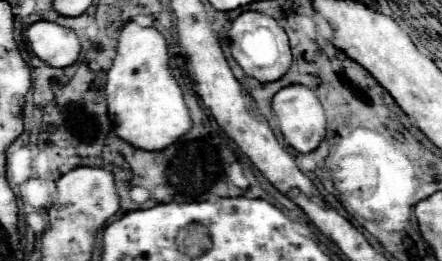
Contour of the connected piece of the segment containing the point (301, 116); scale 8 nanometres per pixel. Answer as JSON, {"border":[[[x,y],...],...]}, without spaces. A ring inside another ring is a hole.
{"border":[[[288,85],[272,97],[272,109],[278,115],[278,125],[284,141],[300,153],[314,151],[326,135],[326,117],[318,97],[304,85]]]}

